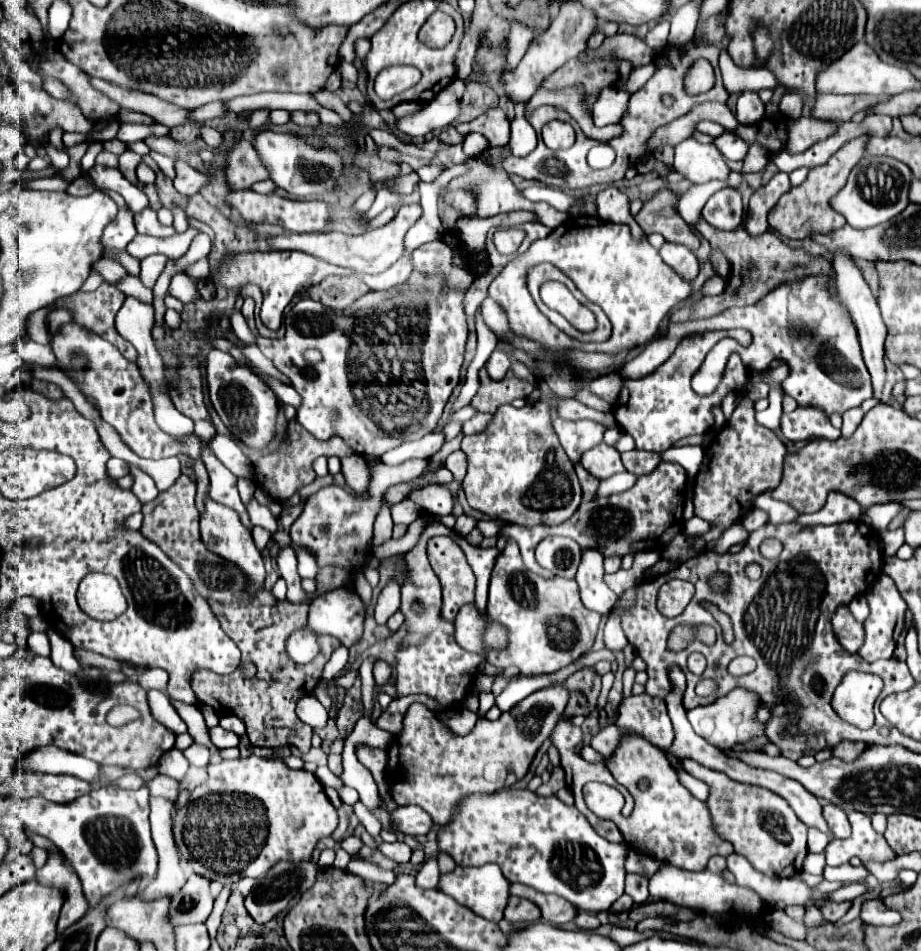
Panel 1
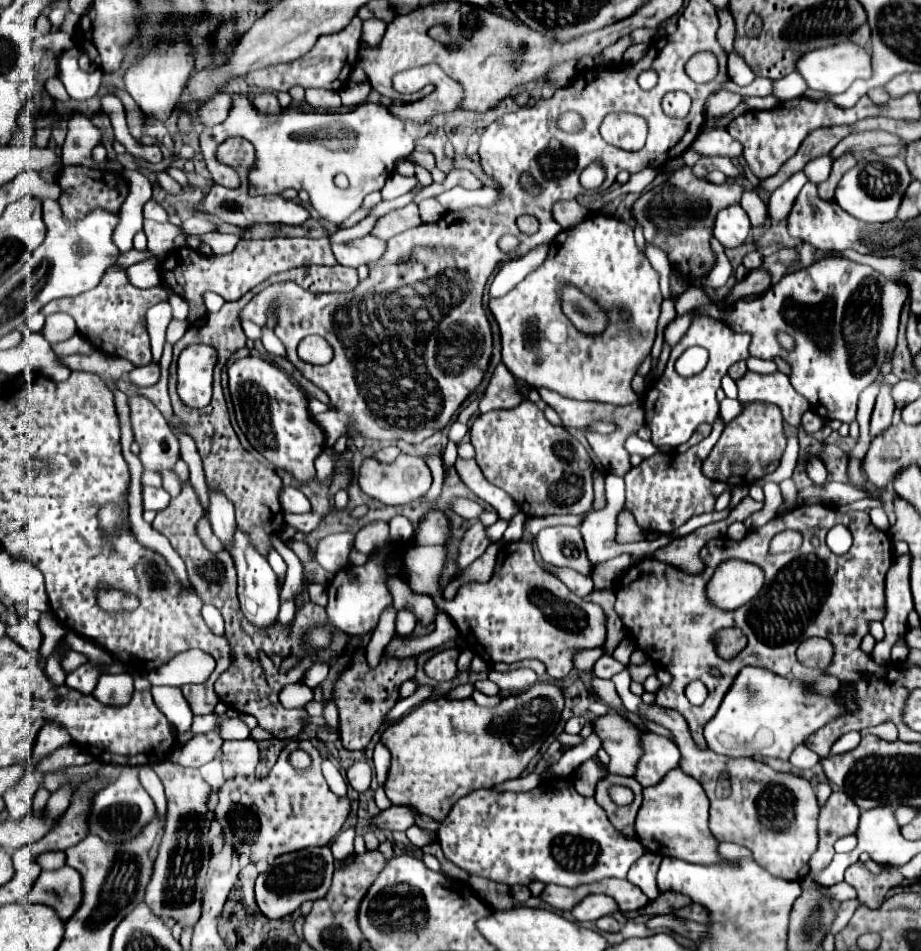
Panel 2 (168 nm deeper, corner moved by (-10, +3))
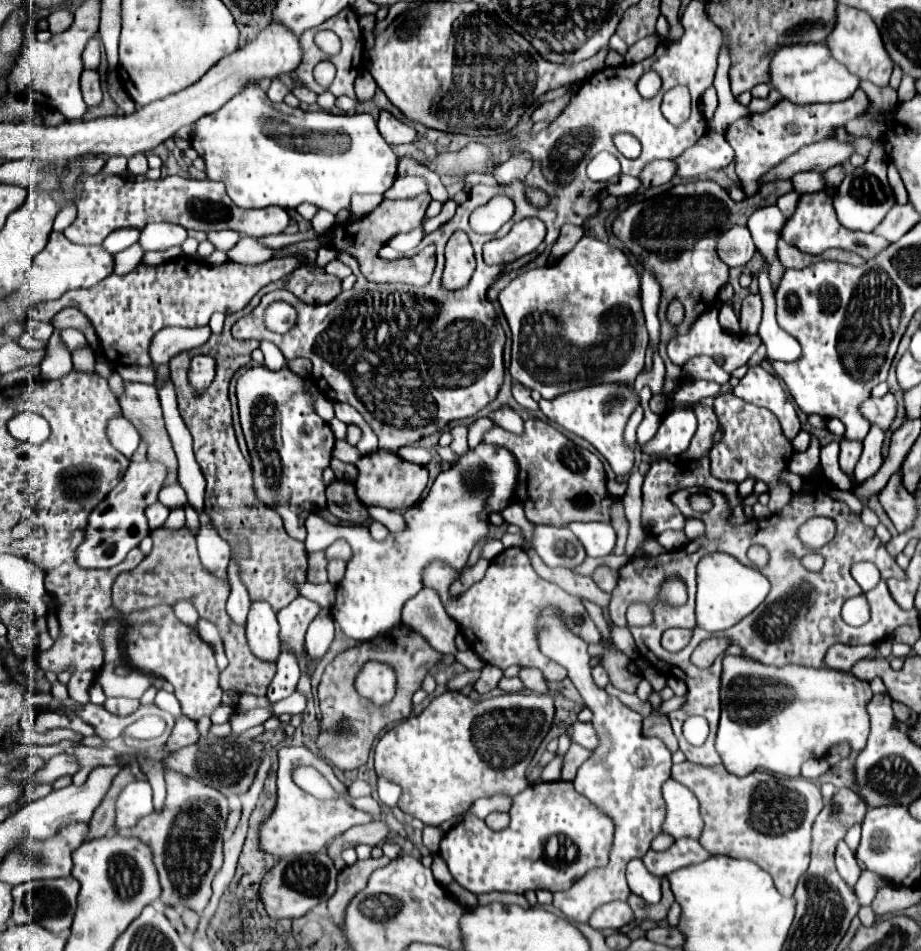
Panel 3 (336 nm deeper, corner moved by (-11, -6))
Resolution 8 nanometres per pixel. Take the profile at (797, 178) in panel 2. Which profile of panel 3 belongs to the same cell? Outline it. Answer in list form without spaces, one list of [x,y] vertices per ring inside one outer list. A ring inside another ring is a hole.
[[[787,192],[787,194],[783,194],[783,196],[777,200],[779,210],[781,210],[785,216],[791,216],[791,212],[793,212],[793,208],[795,208],[795,202],[797,202],[797,198],[799,198],[799,194],[797,194],[797,192]]]

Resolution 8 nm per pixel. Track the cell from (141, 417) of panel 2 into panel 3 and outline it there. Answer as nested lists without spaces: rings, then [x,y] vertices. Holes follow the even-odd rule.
[[[131,462],[123,480],[99,502],[89,514],[89,524],[85,540],[75,552],[75,564],[81,568],[111,568],[125,560],[131,548],[137,548],[139,542],[149,536],[149,526],[145,518],[145,508],[157,500],[157,494],[163,486],[163,466],[145,462]]]

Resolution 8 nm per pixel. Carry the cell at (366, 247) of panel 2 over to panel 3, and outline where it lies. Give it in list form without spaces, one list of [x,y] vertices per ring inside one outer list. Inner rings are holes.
[[[331,260],[327,266],[325,266],[325,270],[329,272],[329,274],[333,274],[333,276],[337,276],[339,280],[343,280],[345,276],[349,276],[351,274],[351,270],[349,270],[349,266],[345,266],[341,260]]]

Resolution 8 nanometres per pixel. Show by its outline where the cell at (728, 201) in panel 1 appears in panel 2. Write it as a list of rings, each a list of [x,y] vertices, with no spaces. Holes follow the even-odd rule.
[[[732,203],[718,211],[716,225],[714,225],[714,237],[724,247],[738,247],[746,241],[750,231],[750,219],[746,211],[740,207],[740,203]]]

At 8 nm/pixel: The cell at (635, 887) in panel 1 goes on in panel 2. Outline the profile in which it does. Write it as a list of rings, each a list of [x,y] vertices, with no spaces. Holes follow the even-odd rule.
[[[642,855],[634,867],[630,867],[628,871],[628,881],[634,883],[636,887],[640,887],[640,891],[652,901],[658,897],[658,887],[656,887],[656,871],[660,867],[660,857],[658,855]]]

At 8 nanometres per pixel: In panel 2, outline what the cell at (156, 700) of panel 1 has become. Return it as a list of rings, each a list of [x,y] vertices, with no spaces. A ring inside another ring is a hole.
[[[152,687],[152,697],[156,707],[166,715],[176,733],[190,731],[194,715],[178,687]]]

